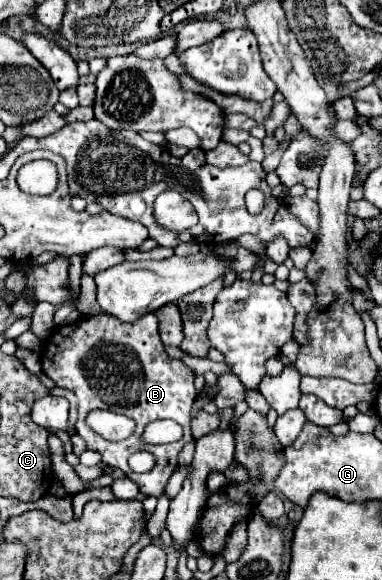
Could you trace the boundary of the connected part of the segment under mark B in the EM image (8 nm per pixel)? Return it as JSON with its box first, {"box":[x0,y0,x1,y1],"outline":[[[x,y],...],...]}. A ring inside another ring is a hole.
{"box":[42,313,198,497],"outline":[[[148,313],[134,323],[122,323],[112,315],[96,315],[74,325],[64,325],[62,329],[58,327],[46,341],[42,369],[58,387],[74,391],[80,399],[80,419],[76,429],[78,435],[86,439],[88,449],[96,449],[100,455],[104,455],[104,465],[122,469],[138,485],[140,493],[160,497],[170,475],[178,467],[178,453],[192,441],[190,409],[198,397],[198,391],[194,387],[196,375],[192,369],[166,355],[154,313]],[[94,409],[106,409],[134,419],[134,433],[124,441],[106,441],[86,425],[86,415]],[[156,419],[174,419],[178,425],[182,425],[182,439],[170,445],[144,447],[138,439],[144,427]],[[136,451],[150,451],[154,455],[156,465],[152,471],[136,475],[128,467],[128,457]]]}

